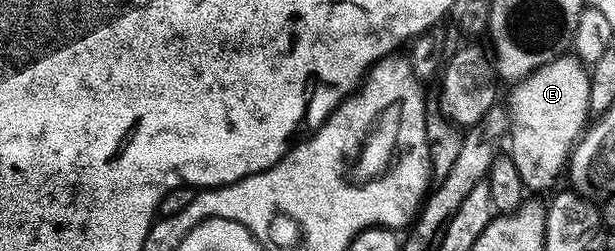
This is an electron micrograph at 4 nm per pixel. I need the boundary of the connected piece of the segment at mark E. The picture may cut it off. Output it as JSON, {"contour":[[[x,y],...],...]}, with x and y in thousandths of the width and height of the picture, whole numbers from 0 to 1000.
{"contour":[[[933,219],[907,227],[850,323],[829,343],[828,566],[831,645],[850,717],[852,757],[904,749],[902,717],[917,701],[930,594],[956,510],[961,450],[961,295]]]}

